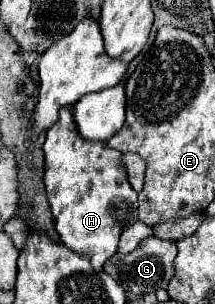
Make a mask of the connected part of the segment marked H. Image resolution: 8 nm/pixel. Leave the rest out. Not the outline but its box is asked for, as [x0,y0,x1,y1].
[44,108,138,270]

